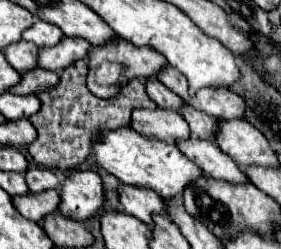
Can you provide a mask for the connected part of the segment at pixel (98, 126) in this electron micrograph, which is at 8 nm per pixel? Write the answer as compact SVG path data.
M79 59L63 69L63 73L59 75L59 83L53 89L37 93L37 97L41 99L41 109L29 117L29 121L37 129L37 139L31 145L27 145L27 151L35 163L49 169L75 169L91 153L91 143L97 139L97 133L105 129L127 127L133 109L153 105L153 101L145 93L143 81L139 79L133 79L127 85L123 85L115 97L99 99L93 93L89 93L85 77L87 63Z

